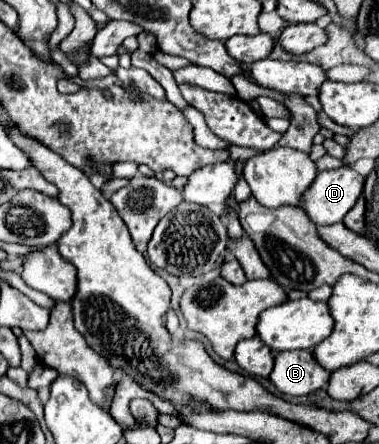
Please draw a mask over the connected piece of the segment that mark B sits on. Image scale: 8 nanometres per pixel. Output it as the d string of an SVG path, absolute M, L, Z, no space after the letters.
M308 350L278 352L270 382L288 396L308 396L328 384L330 372L324 370Z

